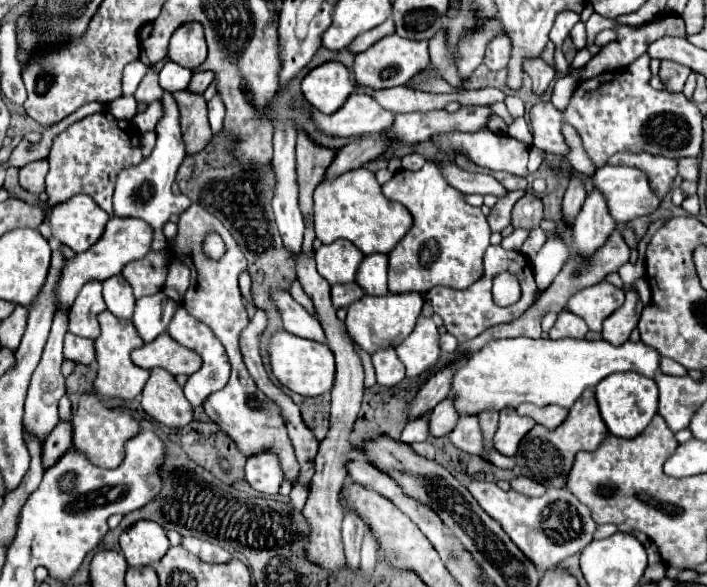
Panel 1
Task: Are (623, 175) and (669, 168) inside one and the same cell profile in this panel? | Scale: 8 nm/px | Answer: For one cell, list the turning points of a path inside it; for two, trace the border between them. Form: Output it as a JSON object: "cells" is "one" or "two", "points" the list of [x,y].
{"cells":"two","points":[[608,163],[612,166],[635,166],[636,168],[643,170],[650,177],[652,186],[655,188],[655,191],[657,191],[657,193],[663,196]]}

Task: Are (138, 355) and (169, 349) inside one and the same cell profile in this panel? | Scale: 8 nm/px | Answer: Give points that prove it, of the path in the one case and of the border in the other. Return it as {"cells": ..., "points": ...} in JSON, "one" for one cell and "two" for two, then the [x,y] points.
{"cells":"one","points":[[154,355]]}

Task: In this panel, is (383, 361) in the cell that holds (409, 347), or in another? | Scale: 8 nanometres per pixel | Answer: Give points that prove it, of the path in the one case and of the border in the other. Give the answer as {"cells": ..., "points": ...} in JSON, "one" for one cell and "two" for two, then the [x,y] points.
{"cells":"two","points":[[395,348],[398,358],[404,363],[405,377]]}

